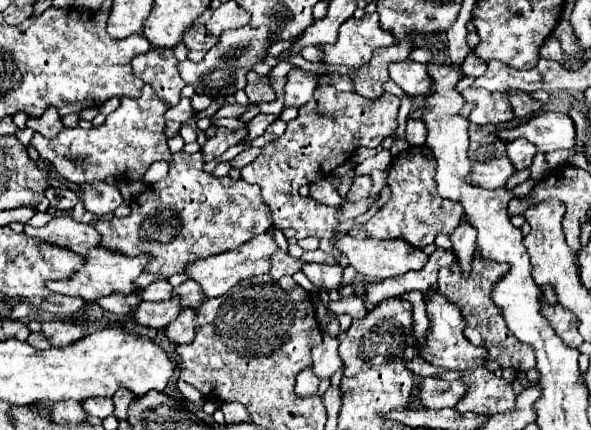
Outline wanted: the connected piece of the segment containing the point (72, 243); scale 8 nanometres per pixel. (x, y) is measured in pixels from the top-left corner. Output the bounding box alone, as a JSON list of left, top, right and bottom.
[25,215,99,255]

